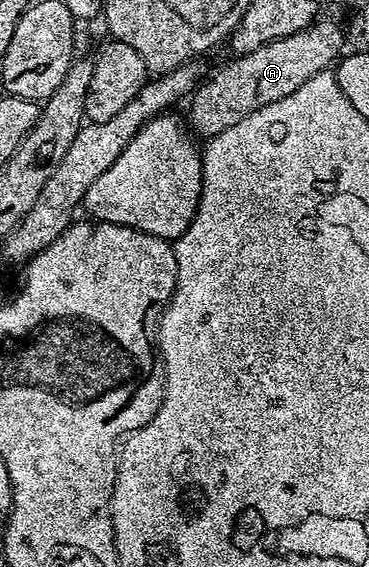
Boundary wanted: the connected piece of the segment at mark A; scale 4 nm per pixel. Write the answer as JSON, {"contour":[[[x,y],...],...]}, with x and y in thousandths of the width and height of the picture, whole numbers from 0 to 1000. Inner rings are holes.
{"contour":[[[856,35],[832,51],[794,56],[794,63],[721,74],[686,92],[629,101],[629,109],[610,111],[575,138],[553,136],[512,173],[515,228],[531,238],[550,236],[553,245],[577,243],[610,233],[610,226],[631,226],[642,212],[664,212],[696,190],[718,190],[718,183],[805,162],[827,141],[878,129],[894,118],[886,115],[905,111],[932,88],[927,49],[908,39],[875,37]]]}

